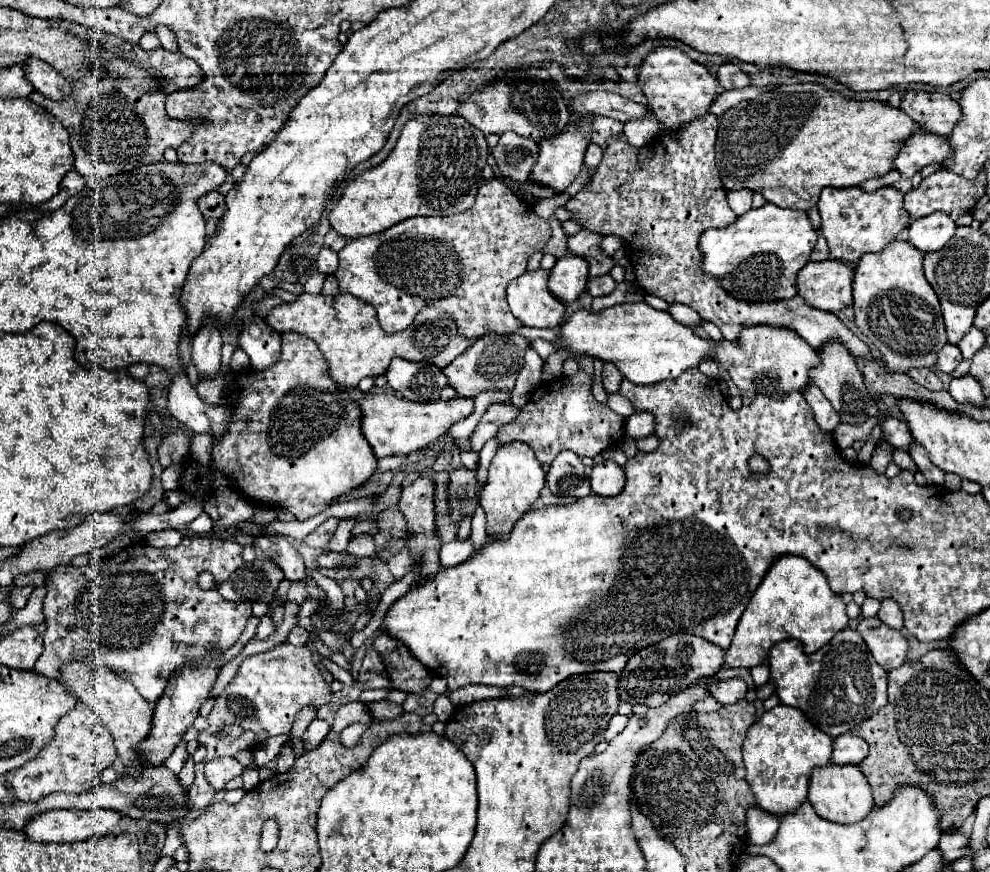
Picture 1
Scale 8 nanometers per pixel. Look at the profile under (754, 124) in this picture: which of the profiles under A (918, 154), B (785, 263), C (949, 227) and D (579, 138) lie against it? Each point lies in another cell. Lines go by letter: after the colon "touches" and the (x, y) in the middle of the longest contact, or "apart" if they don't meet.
A: touches (899, 147)
B: touches (787, 207)
C: apart
D: apart

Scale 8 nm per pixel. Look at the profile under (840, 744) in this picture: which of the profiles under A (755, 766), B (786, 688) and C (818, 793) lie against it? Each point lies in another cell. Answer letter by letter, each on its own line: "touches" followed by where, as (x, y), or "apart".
A: touches (831, 751)
B: touches (843, 733)
C: touches (844, 764)

